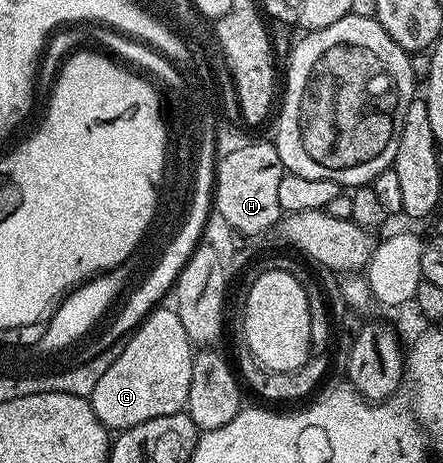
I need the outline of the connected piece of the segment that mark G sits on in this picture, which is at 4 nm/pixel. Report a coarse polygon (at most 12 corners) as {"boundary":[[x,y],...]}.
{"boundary":[[150,311],[88,397],[111,432],[185,408],[196,351]]}

